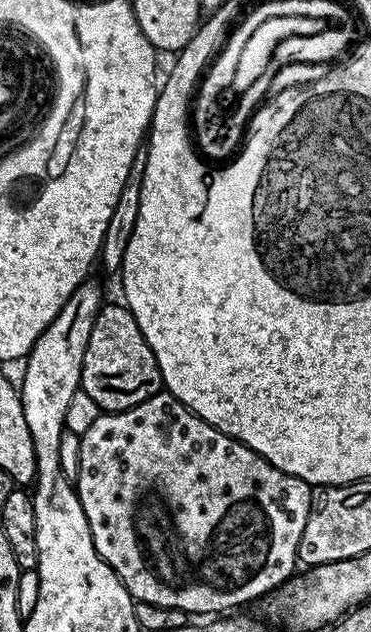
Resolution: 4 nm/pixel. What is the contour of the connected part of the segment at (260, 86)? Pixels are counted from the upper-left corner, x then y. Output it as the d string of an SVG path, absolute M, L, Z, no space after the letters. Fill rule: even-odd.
M275 19L265 25L265 29L252 26L246 33L236 34L234 46L238 48L239 60L236 63L212 62L209 66L204 59L199 59L199 67L195 67L195 83L191 83L191 95L187 95L187 115L183 115L181 130L187 131L187 147L191 147L191 155L199 159L199 167L207 167L211 175L219 175L219 171L231 171L243 155L247 155L247 147L251 147L251 135L255 135L255 119L279 99L279 95L287 95L287 91L303 91L306 87L315 87L315 83L323 83L327 79L323 73L305 73L305 59L289 59L277 67L265 71L265 53L269 45L277 45L277 37L285 37L289 33L301 33L305 24L300 19ZM249 36L249 45L245 45Z

